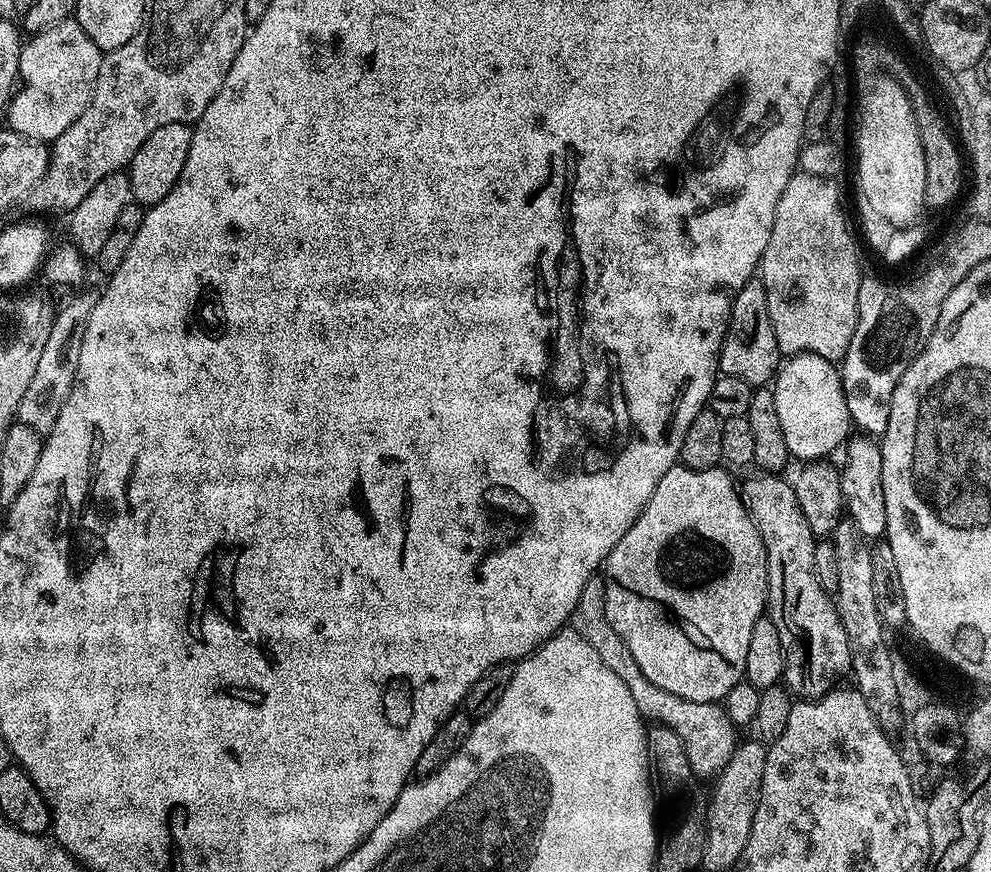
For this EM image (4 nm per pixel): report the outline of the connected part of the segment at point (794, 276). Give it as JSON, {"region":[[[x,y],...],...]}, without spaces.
{"region":[[[797,171],[790,182],[786,182],[782,198],[778,198],[774,230],[770,230],[770,242],[766,242],[758,275],[766,286],[770,322],[778,338],[780,355],[784,358],[809,352],[840,362],[850,346],[850,338],[854,338],[854,326],[858,322],[858,286],[862,271],[860,272],[860,256],[856,253],[856,240],[848,229],[844,204],[840,201],[840,188],[836,183],[835,179],[827,176]]]}

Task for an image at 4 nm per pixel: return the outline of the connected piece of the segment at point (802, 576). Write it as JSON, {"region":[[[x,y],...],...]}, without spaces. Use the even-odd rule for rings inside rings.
{"region":[[[780,474],[756,475],[760,476],[752,476],[745,484],[741,483],[738,491],[766,546],[766,612],[769,617],[778,617],[780,625],[784,651],[783,683],[789,693],[805,700],[814,700],[832,691],[837,683],[836,676],[849,671],[850,649],[846,632],[833,604],[833,597],[824,592],[822,586],[818,586],[818,578],[814,578],[814,550],[818,540],[812,535],[806,514],[802,514],[802,506],[798,506],[791,483],[787,479],[784,481]]]}

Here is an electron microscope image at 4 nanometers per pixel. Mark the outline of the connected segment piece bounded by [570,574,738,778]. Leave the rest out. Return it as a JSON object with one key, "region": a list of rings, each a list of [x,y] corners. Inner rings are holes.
{"region":[[[603,575],[590,577],[586,586],[582,586],[582,594],[578,594],[578,606],[574,606],[570,617],[570,626],[578,634],[582,634],[582,639],[598,653],[602,663],[611,672],[618,674],[618,678],[622,678],[626,690],[630,690],[631,696],[634,697],[634,706],[638,706],[641,717],[661,724],[669,724],[678,734],[678,738],[682,738],[686,758],[690,758],[690,766],[697,777],[712,778],[724,769],[726,762],[730,762],[738,743],[736,725],[730,722],[730,718],[719,703],[703,704],[683,700],[678,698],[678,694],[670,694],[670,690],[662,690],[662,686],[654,686],[654,682],[650,682],[646,674],[642,674],[638,662],[634,662],[634,654],[630,654],[626,642],[622,642],[622,637],[606,619],[606,586]]]}

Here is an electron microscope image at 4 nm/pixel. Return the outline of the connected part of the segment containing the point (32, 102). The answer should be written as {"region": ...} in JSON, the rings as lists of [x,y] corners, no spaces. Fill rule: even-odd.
{"region":[[[72,18],[35,33],[29,40],[20,49],[19,84],[8,107],[6,124],[20,136],[51,142],[66,134],[90,106],[104,56]]]}

